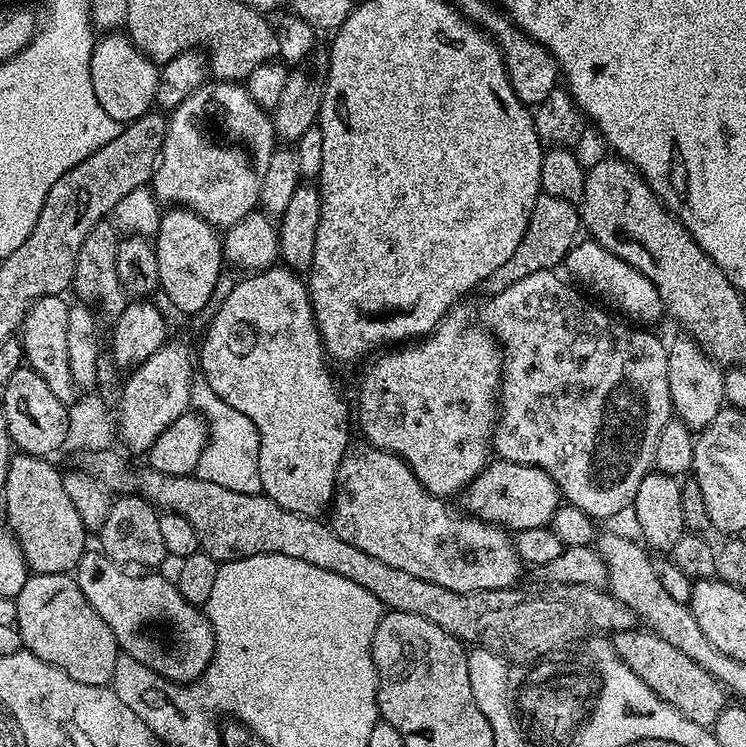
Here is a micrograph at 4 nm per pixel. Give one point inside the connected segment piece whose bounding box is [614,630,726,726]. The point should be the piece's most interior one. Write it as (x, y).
(678, 680)

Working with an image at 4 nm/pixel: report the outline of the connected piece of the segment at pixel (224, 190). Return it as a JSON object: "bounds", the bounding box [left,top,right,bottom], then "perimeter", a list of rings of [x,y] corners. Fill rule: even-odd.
{"bounds":[150,80,278,230],"perimeter":[[[216,80],[206,82],[186,102],[182,102],[167,117],[168,129],[160,151],[160,162],[152,173],[150,187],[153,197],[164,206],[189,208],[217,230],[226,230],[259,205],[262,178],[270,166],[272,152],[278,147],[272,117],[248,93],[240,82]]]}

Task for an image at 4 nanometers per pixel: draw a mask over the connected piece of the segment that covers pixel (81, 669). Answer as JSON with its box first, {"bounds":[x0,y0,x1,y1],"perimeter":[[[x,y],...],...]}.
{"bounds":[16,574,122,686],"perimeter":[[[68,574],[29,575],[17,596],[16,613],[20,643],[42,662],[61,668],[70,678],[88,686],[111,685],[114,666],[122,655],[106,622],[86,602],[86,594]]]}

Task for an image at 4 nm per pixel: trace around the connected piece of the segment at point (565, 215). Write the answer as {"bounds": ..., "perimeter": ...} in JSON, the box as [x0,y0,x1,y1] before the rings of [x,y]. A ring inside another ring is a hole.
{"bounds":[483,194,581,294],"perimeter":[[[541,194],[526,226],[526,234],[522,234],[522,242],[518,242],[518,250],[514,250],[508,261],[498,266],[498,270],[494,270],[494,274],[484,280],[483,291],[495,294],[506,290],[506,286],[514,286],[514,282],[522,282],[522,278],[530,278],[530,274],[559,269],[559,264],[561,267],[567,261],[568,251],[577,243],[581,232],[580,209],[577,205],[562,202],[562,198],[550,198]]]}

